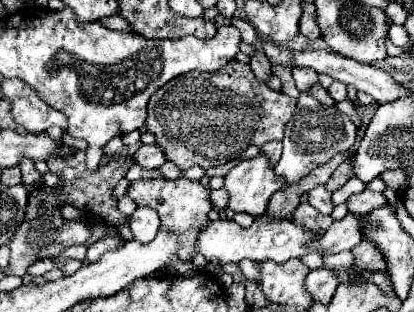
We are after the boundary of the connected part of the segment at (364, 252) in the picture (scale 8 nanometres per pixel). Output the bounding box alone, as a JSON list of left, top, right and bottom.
[354,240,386,270]

